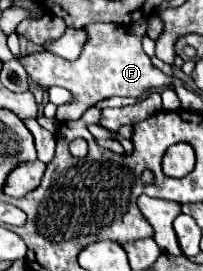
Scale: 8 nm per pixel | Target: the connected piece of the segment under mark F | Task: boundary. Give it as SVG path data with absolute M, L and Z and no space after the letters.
M147 19L135 21L131 33L115 23L89 23L84 30L89 33L89 37L77 61L55 57L49 51L33 53L31 57L21 59L29 77L33 81L41 81L41 87L47 89L47 87L59 85L73 93L75 101L57 108L55 117L58 121L80 119L91 105L113 95L141 97L149 89L169 87L173 83L173 77L167 77L163 71L159 71L141 47L141 39L145 37L145 31L147 31Z

